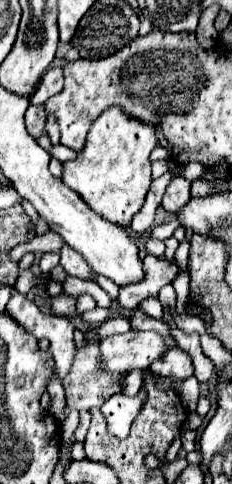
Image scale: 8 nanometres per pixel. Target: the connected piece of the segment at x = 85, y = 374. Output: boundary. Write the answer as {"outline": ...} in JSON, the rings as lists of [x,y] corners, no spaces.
{"outline":[[[89,328],[89,330],[83,332],[83,340],[85,340],[85,346],[77,348],[75,364],[71,366],[71,372],[63,378],[63,388],[65,388],[65,398],[67,398],[69,408],[91,410],[91,408],[103,406],[103,400],[111,398],[113,394],[123,394],[121,378],[125,374],[103,372],[103,368],[99,368],[99,338],[97,338],[97,334],[95,334],[93,328]]]}

